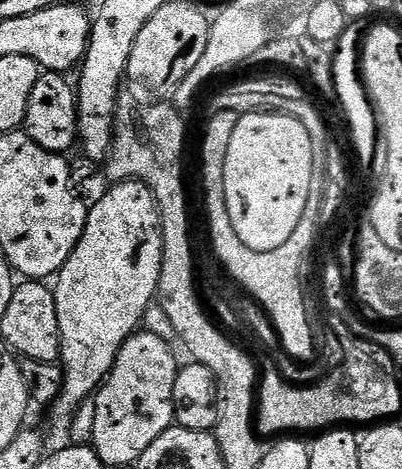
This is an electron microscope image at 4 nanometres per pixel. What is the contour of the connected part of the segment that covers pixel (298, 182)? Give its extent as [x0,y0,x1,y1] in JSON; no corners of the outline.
[224,113,312,253]

